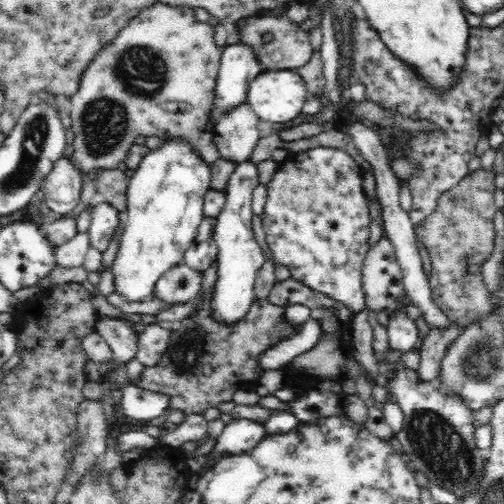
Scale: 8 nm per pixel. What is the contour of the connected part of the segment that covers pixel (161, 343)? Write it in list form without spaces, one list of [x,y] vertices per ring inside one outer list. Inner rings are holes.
[[[146,325],[146,329],[140,334],[140,348],[138,348],[137,360],[144,367],[157,365],[165,350],[168,350],[170,342],[168,336],[170,334],[170,327],[166,325]]]

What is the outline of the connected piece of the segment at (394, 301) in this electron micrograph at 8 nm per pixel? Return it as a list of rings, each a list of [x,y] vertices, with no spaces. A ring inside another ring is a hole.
[[[382,236],[368,249],[361,285],[365,292],[365,304],[373,311],[387,310],[392,313],[404,311],[402,298],[405,295],[403,272],[398,264],[390,240]]]

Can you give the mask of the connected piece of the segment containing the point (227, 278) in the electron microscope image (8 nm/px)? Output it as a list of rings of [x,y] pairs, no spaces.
[[[246,160],[237,163],[224,189],[226,204],[216,218],[213,239],[217,246],[217,278],[209,304],[213,311],[213,320],[225,327],[240,322],[252,308],[252,302],[255,300],[255,280],[258,271],[266,262],[262,248],[256,242],[252,231],[252,199],[254,188],[258,185],[260,182],[256,173],[256,163]]]

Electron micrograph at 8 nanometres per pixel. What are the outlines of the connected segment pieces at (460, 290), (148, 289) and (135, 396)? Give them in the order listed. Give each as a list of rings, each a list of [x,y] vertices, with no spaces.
[[[491,167],[469,172],[456,186],[440,194],[432,214],[420,224],[414,224],[416,240],[430,256],[432,299],[450,322],[462,328],[488,315],[494,308],[481,270],[494,250],[493,216],[499,213],[494,204],[496,175]]]
[[[184,139],[166,140],[160,150],[141,158],[126,190],[124,230],[112,264],[114,290],[124,301],[142,302],[152,297],[159,278],[183,263],[183,256],[203,222],[203,200],[210,190],[212,169],[204,164]]]
[[[124,384],[122,387],[121,412],[139,421],[152,420],[167,414],[171,405],[168,395],[140,389],[137,386]]]

